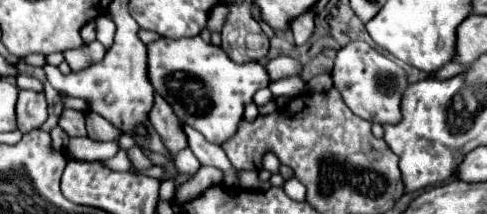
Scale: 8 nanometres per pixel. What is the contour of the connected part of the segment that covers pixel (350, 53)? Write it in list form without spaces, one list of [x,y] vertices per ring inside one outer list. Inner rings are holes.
[[[349,41],[343,49],[339,49],[331,75],[335,89],[357,117],[379,125],[397,125],[401,121],[401,97],[409,87],[409,75],[399,63],[381,55],[369,43]]]

